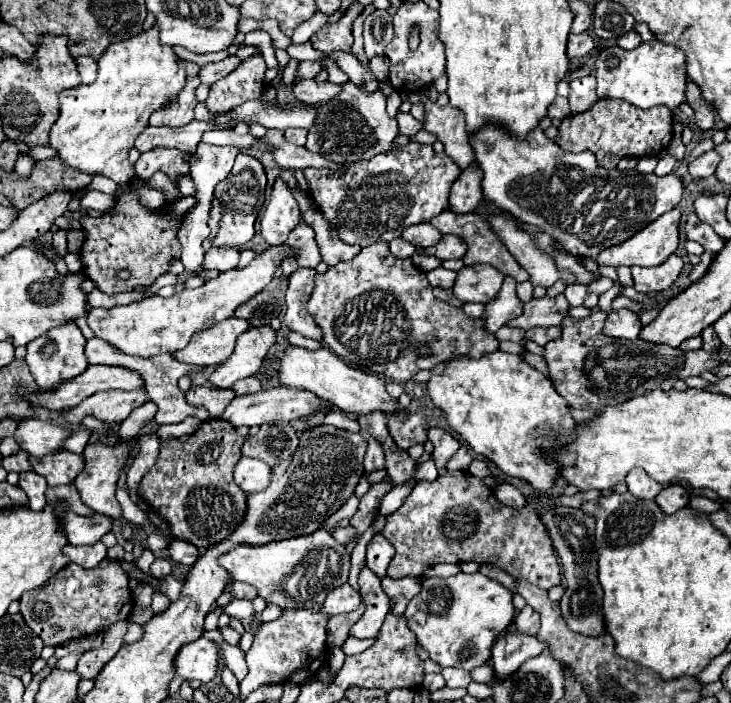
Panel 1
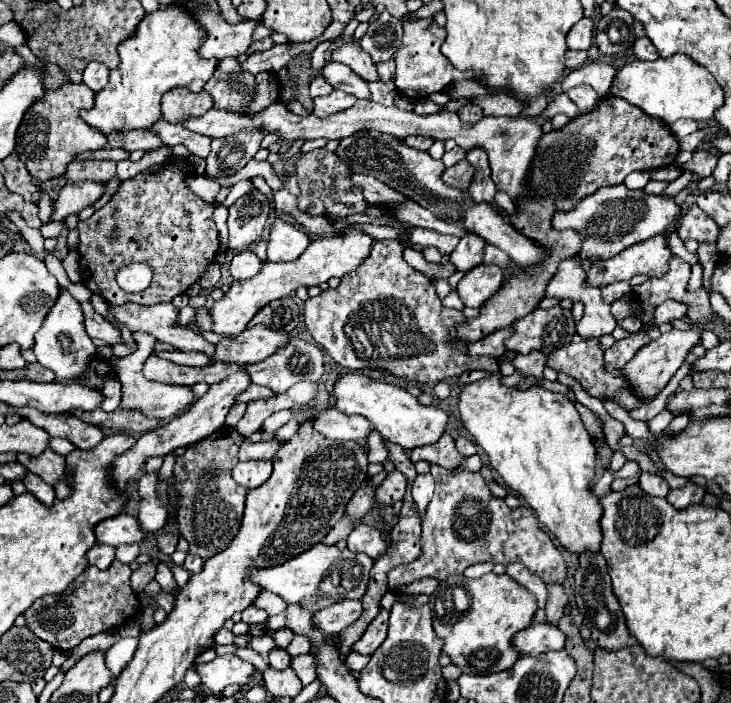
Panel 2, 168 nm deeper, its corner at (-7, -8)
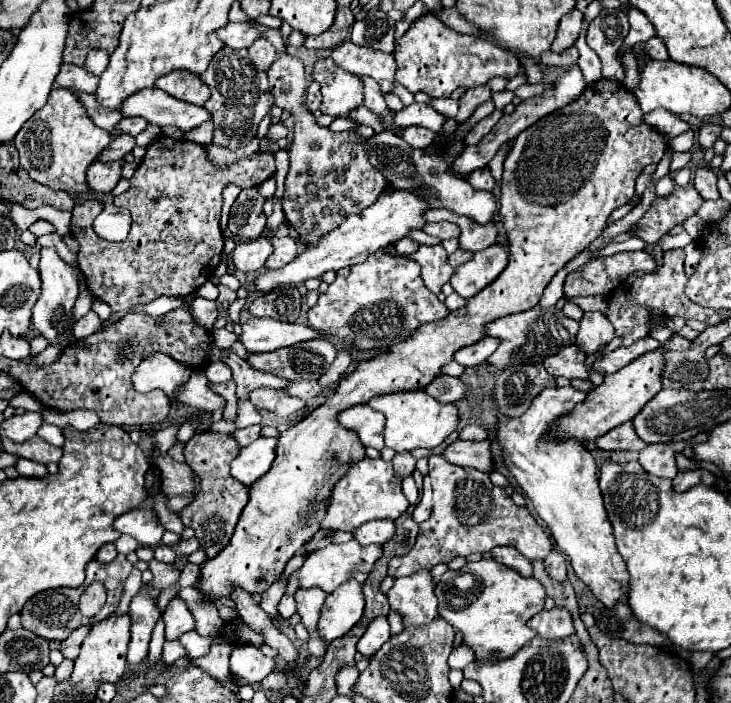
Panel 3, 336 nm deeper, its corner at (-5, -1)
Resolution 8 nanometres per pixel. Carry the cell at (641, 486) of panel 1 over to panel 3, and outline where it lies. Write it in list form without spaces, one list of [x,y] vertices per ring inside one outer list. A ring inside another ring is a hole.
[[[654,443],[648,445],[644,451],[640,451],[640,465],[646,469],[646,473],[656,477],[672,479],[678,473],[674,461],[674,449],[670,449],[664,443]]]

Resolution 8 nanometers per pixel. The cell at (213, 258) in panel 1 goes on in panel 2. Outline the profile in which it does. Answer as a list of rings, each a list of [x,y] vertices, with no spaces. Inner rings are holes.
[[[246,250],[246,252],[234,254],[234,258],[230,260],[228,270],[230,270],[230,274],[232,274],[236,280],[248,280],[248,278],[254,278],[254,276],[260,272],[262,264],[264,264],[264,262],[262,262],[254,252]]]

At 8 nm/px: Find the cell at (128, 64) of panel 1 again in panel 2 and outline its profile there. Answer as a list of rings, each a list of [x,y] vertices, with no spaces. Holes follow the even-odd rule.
[[[172,4],[172,6],[164,6],[152,14],[146,14],[140,22],[140,26],[136,28],[136,32],[126,38],[120,48],[120,66],[110,70],[110,82],[104,90],[100,90],[94,98],[94,108],[84,110],[82,112],[82,120],[90,122],[90,126],[94,126],[96,130],[100,130],[102,134],[108,134],[112,130],[136,130],[136,128],[144,128],[148,130],[156,120],[162,118],[160,112],[160,98],[176,88],[176,86],[186,86],[192,92],[200,92],[204,88],[204,82],[208,80],[208,76],[212,76],[212,72],[216,70],[218,60],[216,58],[202,58],[198,54],[200,44],[204,44],[206,38],[206,30],[200,28],[200,24],[194,20],[194,16],[180,4]]]

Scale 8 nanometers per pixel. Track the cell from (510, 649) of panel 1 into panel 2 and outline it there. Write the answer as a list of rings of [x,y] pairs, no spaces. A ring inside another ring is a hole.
[[[532,624],[514,636],[514,646],[522,656],[538,656],[550,650],[562,650],[566,634],[554,624]]]

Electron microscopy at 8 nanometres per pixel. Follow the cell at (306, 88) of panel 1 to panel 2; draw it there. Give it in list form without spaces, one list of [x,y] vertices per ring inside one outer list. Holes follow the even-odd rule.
[[[332,90],[332,94],[328,96],[320,96],[320,98],[314,98],[314,114],[318,118],[326,118],[330,114],[336,114],[336,112],[342,112],[350,106],[354,106],[356,98],[352,94],[346,94],[342,90]]]

